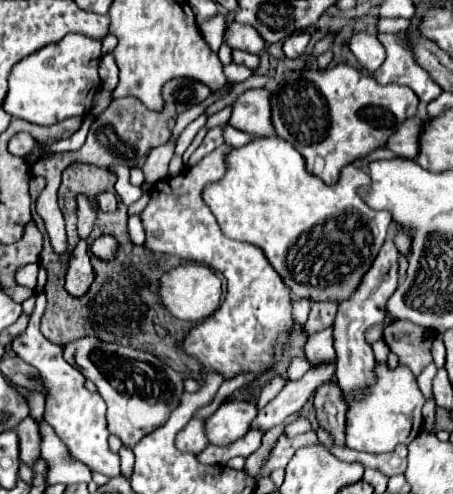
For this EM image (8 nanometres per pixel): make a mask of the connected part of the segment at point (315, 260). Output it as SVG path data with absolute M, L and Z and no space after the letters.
M258 137L228 155L226 177L204 189L204 201L226 237L262 249L268 263L282 277L296 299L340 303L350 297L354 289L358 289L392 223L388 211L374 211L366 205L366 201L362 201L358 189L366 185L370 185L368 173L364 169L356 169L354 165L342 169L338 183L326 185L306 171L304 157L288 141L282 141L280 137Z

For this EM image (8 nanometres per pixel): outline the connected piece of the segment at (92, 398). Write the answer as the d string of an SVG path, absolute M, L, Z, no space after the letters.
M38 293L30 323L28 323L26 331L12 341L12 349L16 351L16 355L20 359L24 359L26 363L34 365L40 371L40 375L44 379L44 387L48 389L44 419L46 419L46 423L50 423L54 427L56 435L68 445L70 453L76 459L80 459L82 463L86 463L92 471L104 473L108 477L118 477L120 475L120 457L108 449L106 403L102 401L102 397L98 393L88 391L84 387L82 373L64 359L62 347L54 345L40 333L40 319L42 319L44 309L46 309L46 295Z

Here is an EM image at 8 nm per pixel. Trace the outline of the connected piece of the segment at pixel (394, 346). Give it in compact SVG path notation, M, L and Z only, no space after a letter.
M394 321L386 325L384 343L398 357L398 363L410 367L416 377L432 363L434 333L410 321Z

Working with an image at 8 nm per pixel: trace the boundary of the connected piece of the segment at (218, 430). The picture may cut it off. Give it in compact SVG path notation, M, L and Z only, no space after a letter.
M224 401L214 415L210 415L206 419L206 435L210 439L212 445L230 445L236 439L244 437L250 431L250 421L254 421L254 417L258 415L256 405L252 403L244 403L244 401Z

